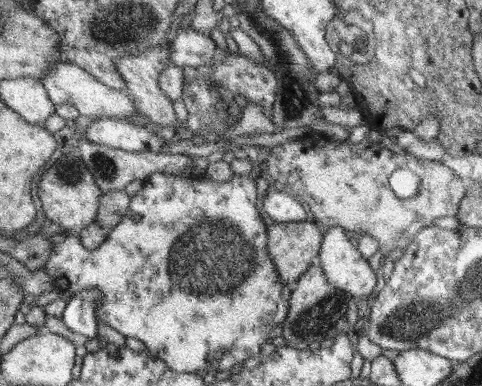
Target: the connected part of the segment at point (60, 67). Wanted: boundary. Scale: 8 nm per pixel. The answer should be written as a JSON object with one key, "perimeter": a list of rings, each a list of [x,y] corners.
{"perimeter":[[[69,60],[56,62],[42,79],[49,97],[55,105],[70,104],[78,109],[79,113],[86,117],[115,118],[118,120],[133,121],[134,124],[142,123],[142,126],[153,128],[149,123],[149,117],[145,116],[131,100],[125,90],[114,89],[104,85],[97,77],[78,67]]]}

